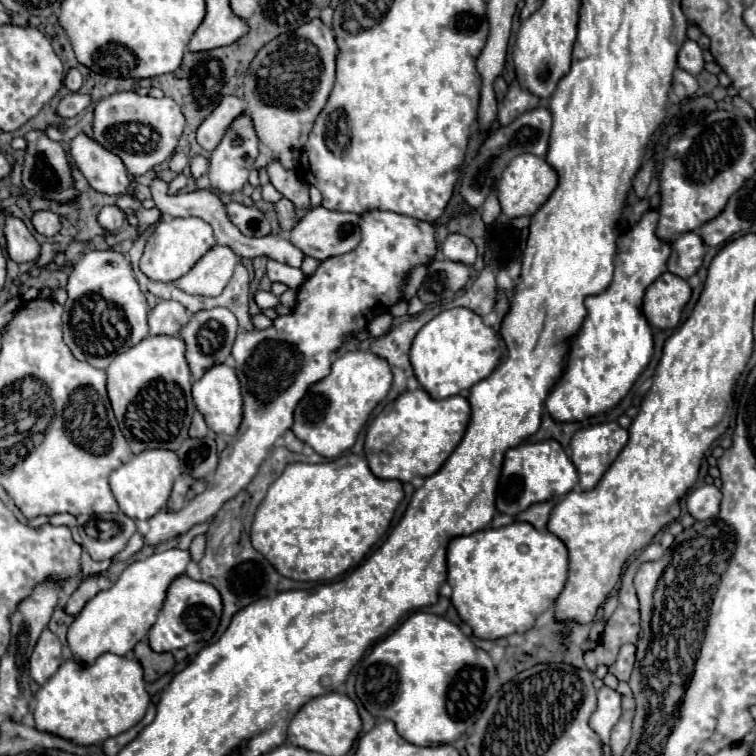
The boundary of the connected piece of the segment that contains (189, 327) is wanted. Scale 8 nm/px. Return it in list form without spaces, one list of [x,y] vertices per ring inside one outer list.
[[[228,308],[200,310],[188,320],[188,324],[182,326],[180,336],[186,342],[186,362],[190,366],[194,380],[202,378],[208,368],[212,368],[214,364],[222,364],[230,356],[236,332],[238,332],[238,322],[236,322],[236,316]]]

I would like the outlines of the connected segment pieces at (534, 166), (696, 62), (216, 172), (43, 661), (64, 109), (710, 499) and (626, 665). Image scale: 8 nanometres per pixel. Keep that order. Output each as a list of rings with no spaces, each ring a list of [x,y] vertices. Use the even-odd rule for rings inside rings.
[[[534,154],[516,156],[506,166],[506,172],[502,172],[502,178],[498,182],[498,200],[500,200],[502,212],[508,218],[532,216],[550,198],[550,194],[554,192],[556,186],[558,186],[558,174],[544,158],[534,156]]]
[[[686,40],[680,54],[678,54],[678,66],[686,72],[690,72],[692,76],[698,76],[704,68],[704,60],[702,60],[702,48],[694,42],[694,40]]]
[[[244,114],[232,122],[232,126],[226,130],[222,142],[218,144],[218,148],[210,156],[210,170],[208,170],[210,186],[218,194],[240,192],[242,186],[248,182],[248,174],[254,166],[256,156],[258,156],[258,136],[252,126],[252,118],[248,114]]]
[[[46,628],[40,634],[36,648],[30,656],[30,678],[42,686],[60,668],[62,662],[62,642],[54,632]]]
[[[70,92],[66,98],[62,98],[60,106],[58,106],[58,114],[60,116],[76,116],[78,112],[82,112],[84,108],[88,108],[92,104],[90,94],[80,94],[80,92]]]
[[[710,484],[710,486],[700,486],[700,488],[694,488],[692,492],[688,492],[686,506],[688,506],[688,512],[696,520],[708,520],[718,514],[720,500],[722,500],[720,490],[714,484]]]
[[[624,644],[620,648],[620,654],[618,654],[616,662],[610,666],[610,672],[618,680],[630,680],[630,672],[634,668],[634,656],[636,656],[636,646],[634,644]]]

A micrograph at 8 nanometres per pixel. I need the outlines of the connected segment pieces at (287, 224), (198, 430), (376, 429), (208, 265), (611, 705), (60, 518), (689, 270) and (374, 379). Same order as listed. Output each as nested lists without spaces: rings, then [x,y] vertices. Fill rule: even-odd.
[[[280,198],[276,202],[276,212],[278,212],[278,222],[280,228],[290,230],[296,224],[296,214],[294,214],[294,204],[288,198]]]
[[[194,412],[192,426],[190,426],[190,436],[192,436],[192,438],[202,438],[202,436],[206,436],[206,434],[208,434],[208,426],[206,426],[202,414],[200,414],[200,412]]]
[[[424,388],[406,390],[370,422],[364,456],[374,476],[410,482],[414,476],[432,476],[462,440],[470,420],[470,404],[464,396],[434,400]]]
[[[214,246],[186,276],[176,282],[176,286],[182,288],[186,294],[218,296],[230,282],[238,260],[240,258],[230,248]]]
[[[602,686],[598,690],[598,708],[594,710],[594,714],[590,718],[590,728],[602,738],[604,744],[608,744],[610,730],[622,714],[620,702],[622,702],[622,694],[618,694],[616,690],[612,690],[608,686]]]
[[[56,514],[49,518],[49,523],[52,525],[65,525],[70,528],[78,526],[76,517],[71,514]]]
[[[684,232],[672,242],[668,270],[680,278],[690,278],[702,266],[704,242],[696,232]]]
[[[362,350],[346,352],[332,362],[330,374],[318,380],[318,384],[312,384],[306,396],[298,402],[294,410],[292,432],[302,442],[312,446],[320,456],[336,458],[352,448],[360,430],[368,422],[370,412],[380,400],[386,398],[390,384],[390,366],[378,354]]]

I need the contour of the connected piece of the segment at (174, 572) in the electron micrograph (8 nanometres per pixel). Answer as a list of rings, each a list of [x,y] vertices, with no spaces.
[[[180,548],[160,550],[160,554],[154,552],[144,560],[132,562],[112,584],[112,588],[98,592],[74,618],[72,626],[68,628],[68,644],[74,658],[92,664],[104,652],[114,652],[118,656],[130,654],[136,642],[140,642],[156,622],[156,614],[166,600],[168,586],[174,582],[174,578],[184,574],[190,562],[190,552]]]

